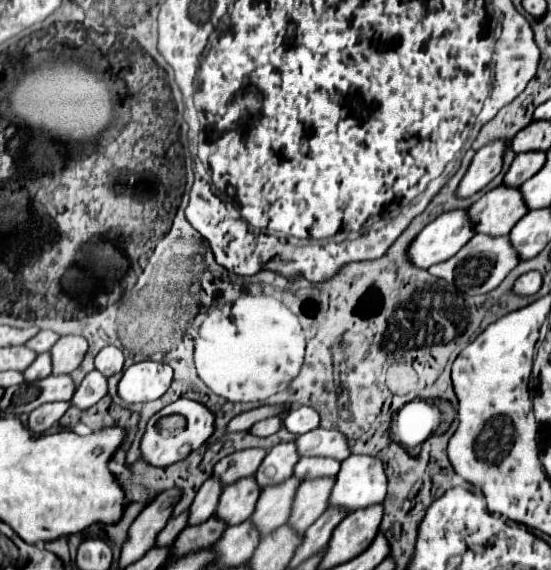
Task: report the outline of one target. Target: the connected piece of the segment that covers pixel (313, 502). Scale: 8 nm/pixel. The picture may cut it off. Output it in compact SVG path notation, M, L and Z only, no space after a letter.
M334 478L328 480L304 480L294 496L292 512L288 518L288 526L302 536L306 528L326 510L328 502L328 490L332 490Z

